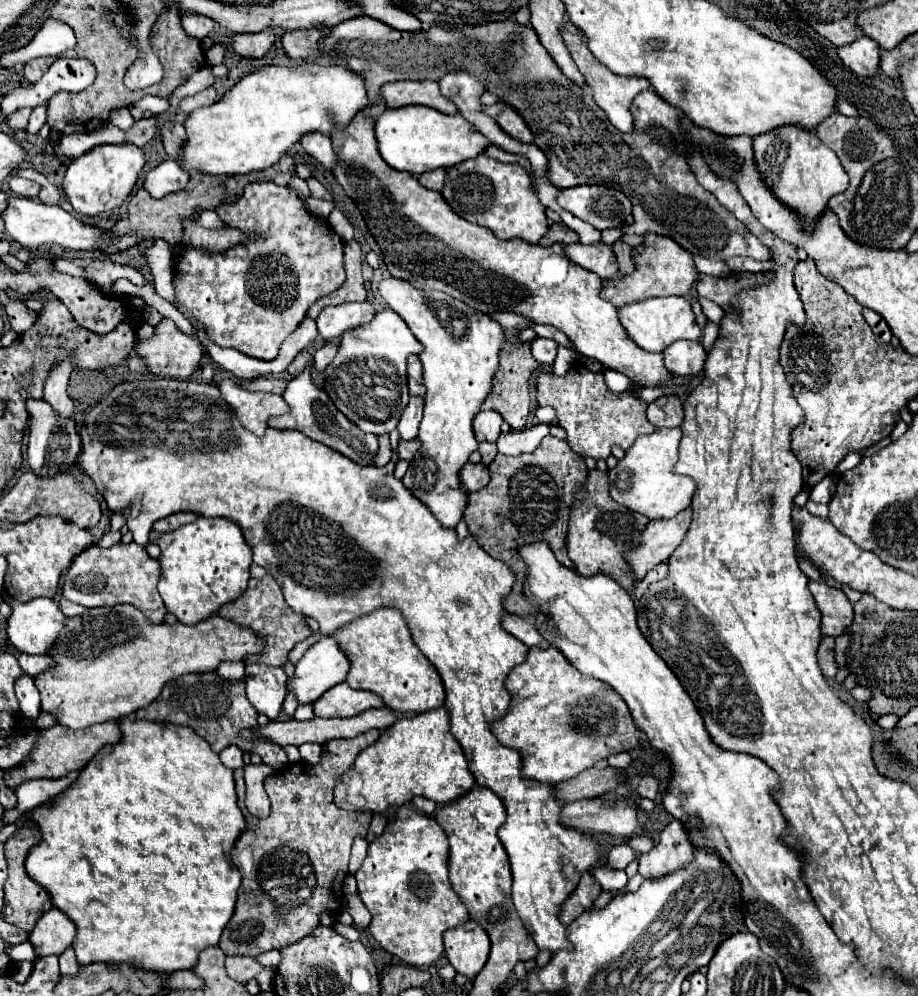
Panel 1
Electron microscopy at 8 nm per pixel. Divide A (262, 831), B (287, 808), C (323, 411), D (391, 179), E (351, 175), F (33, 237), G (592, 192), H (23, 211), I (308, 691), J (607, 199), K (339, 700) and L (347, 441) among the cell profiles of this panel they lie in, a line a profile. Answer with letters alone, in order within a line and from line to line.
A B
C L
D E
F H
G J
I
K

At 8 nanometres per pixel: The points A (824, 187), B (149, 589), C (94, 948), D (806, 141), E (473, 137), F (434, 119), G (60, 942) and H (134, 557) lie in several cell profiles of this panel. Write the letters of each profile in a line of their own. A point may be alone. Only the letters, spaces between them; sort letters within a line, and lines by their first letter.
A D
B H
C
E F
G

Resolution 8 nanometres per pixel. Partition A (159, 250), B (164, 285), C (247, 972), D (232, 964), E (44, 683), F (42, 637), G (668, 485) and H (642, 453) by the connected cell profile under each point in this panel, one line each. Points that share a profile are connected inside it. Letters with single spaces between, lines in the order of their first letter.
A B
C D
E
F
G H

